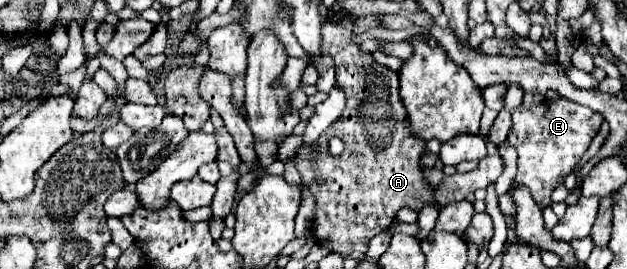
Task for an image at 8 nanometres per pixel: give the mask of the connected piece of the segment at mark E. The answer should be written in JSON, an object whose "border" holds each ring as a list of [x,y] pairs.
{"border":[[[562,97],[554,101],[542,101],[534,109],[514,109],[512,129],[508,135],[508,141],[518,151],[518,175],[514,181],[526,185],[540,207],[550,205],[552,189],[562,185],[564,177],[574,171],[590,141],[598,133],[600,123],[602,117],[598,113],[592,113],[592,109]]]}

